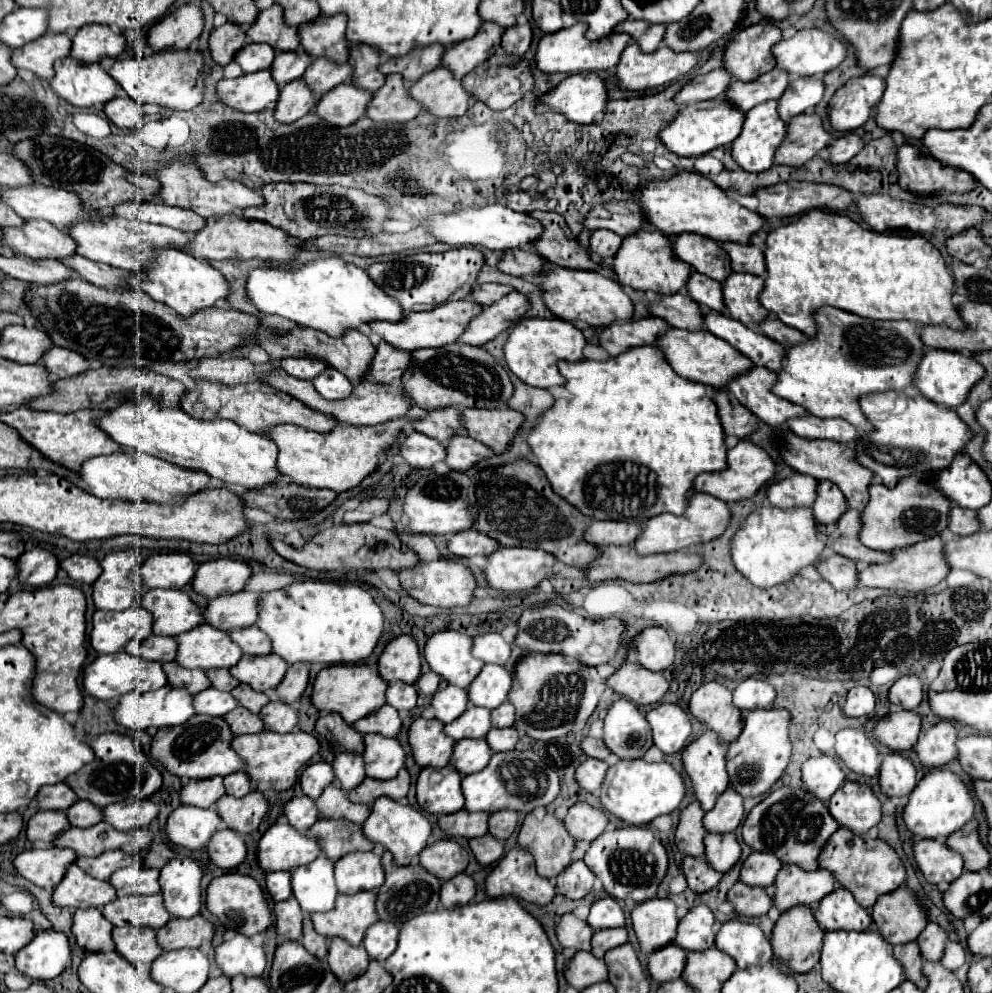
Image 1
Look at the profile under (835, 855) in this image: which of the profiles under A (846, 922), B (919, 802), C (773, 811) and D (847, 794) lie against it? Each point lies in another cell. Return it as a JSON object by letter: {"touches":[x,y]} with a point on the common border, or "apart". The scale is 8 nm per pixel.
{"A":{"touches":[854,896]},"B":"apart","C":{"touches":[824,845]},"D":{"touches":[853,830]}}

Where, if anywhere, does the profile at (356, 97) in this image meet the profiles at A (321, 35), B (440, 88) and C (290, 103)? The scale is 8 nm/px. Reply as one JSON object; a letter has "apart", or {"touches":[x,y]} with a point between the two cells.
{"A":"apart","B":"apart","C":{"touches":[317,104]}}

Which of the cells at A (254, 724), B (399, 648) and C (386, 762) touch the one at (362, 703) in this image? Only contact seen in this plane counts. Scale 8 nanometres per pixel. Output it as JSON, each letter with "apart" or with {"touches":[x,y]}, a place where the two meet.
{"A":"apart","B":{"touches":[380,675]},"C":"apart"}

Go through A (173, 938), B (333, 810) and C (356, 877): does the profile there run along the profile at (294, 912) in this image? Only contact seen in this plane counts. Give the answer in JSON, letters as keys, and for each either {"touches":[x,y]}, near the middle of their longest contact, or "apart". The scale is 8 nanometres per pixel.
{"A":"apart","B":"apart","C":"apart"}

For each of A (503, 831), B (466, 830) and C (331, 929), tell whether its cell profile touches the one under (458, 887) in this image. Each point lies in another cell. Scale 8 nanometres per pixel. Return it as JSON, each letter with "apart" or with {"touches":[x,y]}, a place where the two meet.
{"A":"apart","B":"apart","C":"apart"}

